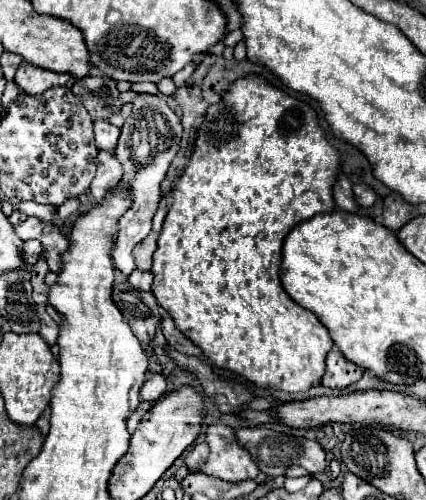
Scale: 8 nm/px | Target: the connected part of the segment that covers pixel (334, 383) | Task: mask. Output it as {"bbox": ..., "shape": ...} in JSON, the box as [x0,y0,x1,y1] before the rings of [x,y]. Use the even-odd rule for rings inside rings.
{"bbox":[321,346,363,390],"shape":[[[333,346],[333,348],[335,350],[331,350],[329,356],[327,356],[327,370],[325,370],[325,376],[323,376],[321,384],[327,386],[327,388],[341,390],[341,388],[347,388],[353,382],[357,382],[363,376],[363,368],[353,364],[353,362],[349,362],[337,350],[337,346]]]}

